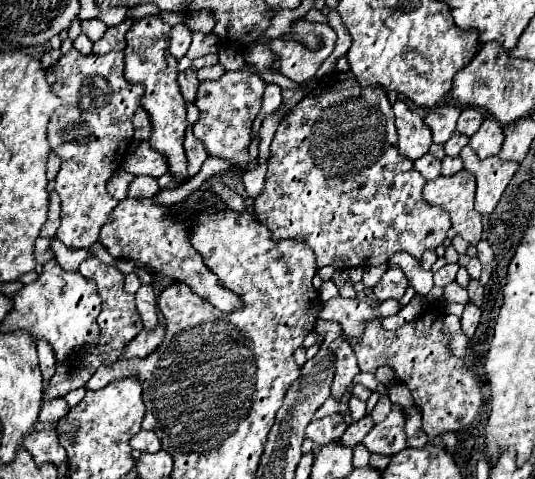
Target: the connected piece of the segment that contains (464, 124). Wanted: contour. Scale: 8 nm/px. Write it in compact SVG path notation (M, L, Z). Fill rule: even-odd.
M466 107L466 109L462 109L462 115L460 115L460 119L458 119L458 127L456 127L456 129L458 129L460 133L472 137L472 135L478 131L478 127L482 125L482 121L484 121L484 115L482 115L478 109Z

